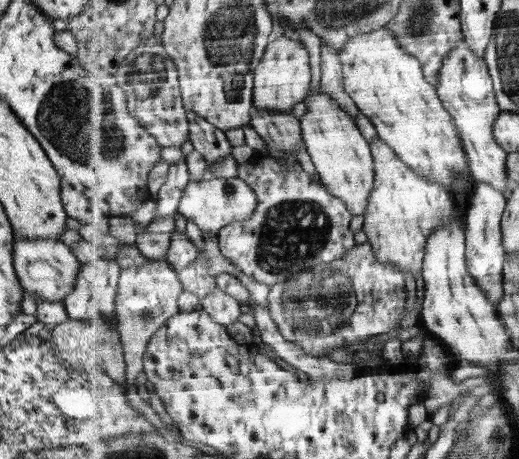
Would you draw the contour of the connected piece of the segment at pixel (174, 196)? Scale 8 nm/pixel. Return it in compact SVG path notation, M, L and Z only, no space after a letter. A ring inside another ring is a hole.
M182 153L182 158L170 165L163 187L157 192L155 201L158 206L154 218L173 215L178 211L185 188L191 181L189 177L191 177L189 166L188 163L185 163L185 154Z

